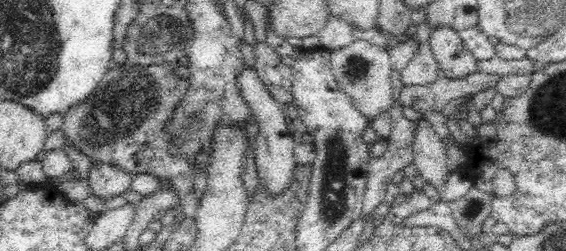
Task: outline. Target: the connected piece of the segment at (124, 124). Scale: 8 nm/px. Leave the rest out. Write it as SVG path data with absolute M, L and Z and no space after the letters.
M126 63L117 65L109 70L97 86L95 91L84 100L81 105L75 106L68 114L63 116L63 129L65 143L71 143L84 155L87 155L92 164L110 164L131 176L138 173L148 173L159 179L168 178L173 182L178 199L181 201L193 190L195 173L194 166L190 166L185 159L172 155L169 150L169 137L163 131L164 126L170 121L172 111L176 109L182 95L188 93L188 78L181 79L172 73L172 69L162 66L130 66Z

